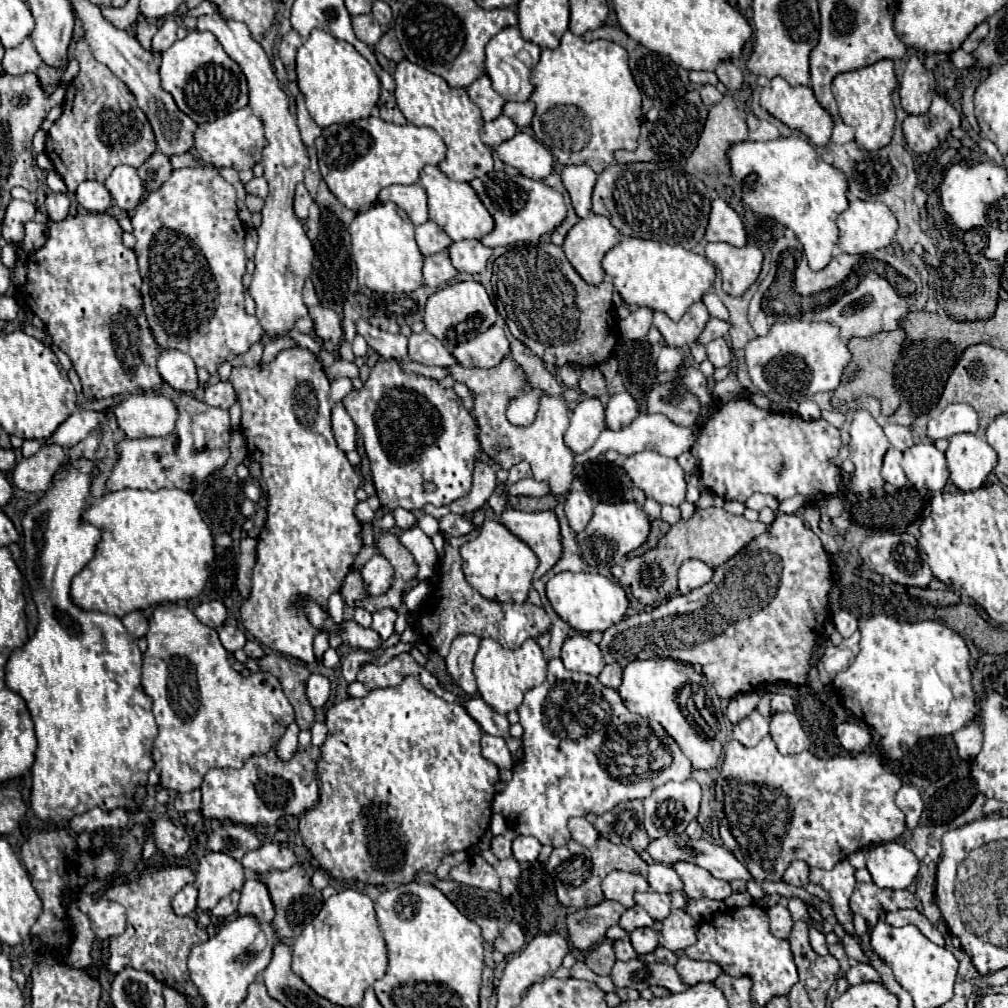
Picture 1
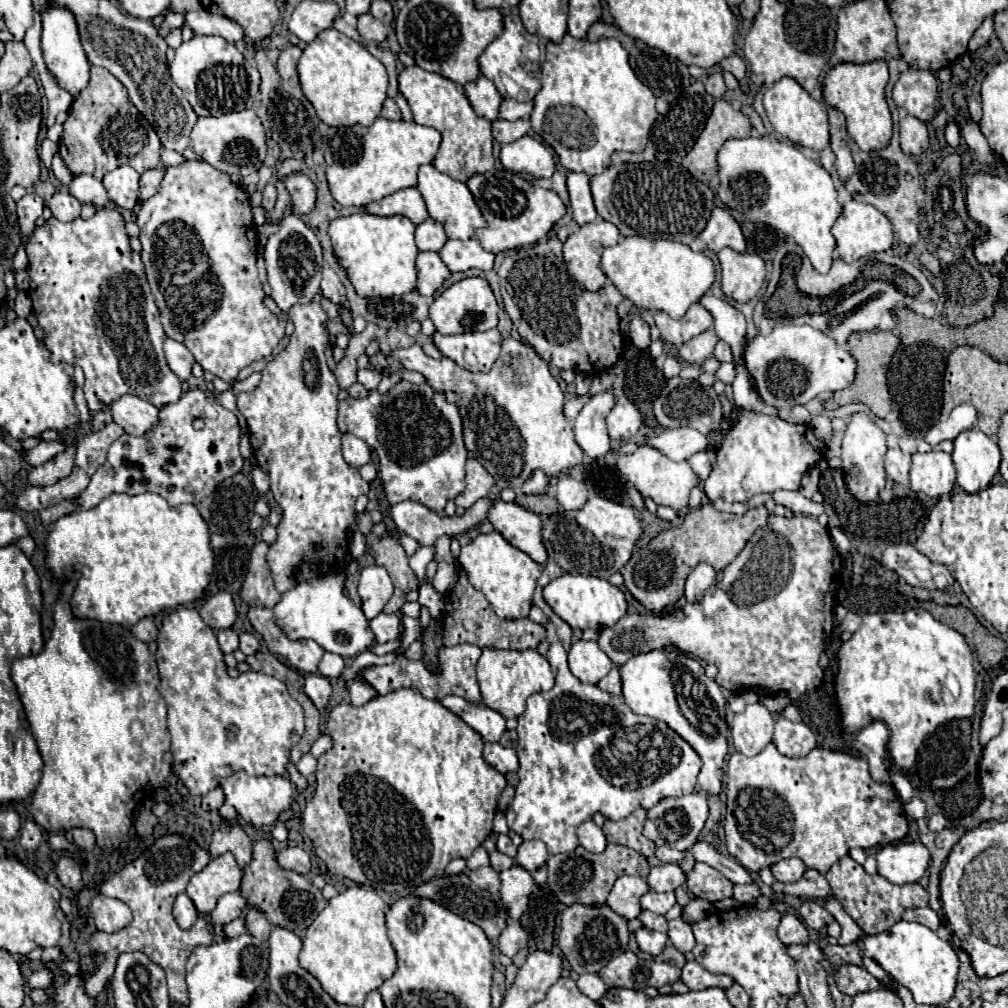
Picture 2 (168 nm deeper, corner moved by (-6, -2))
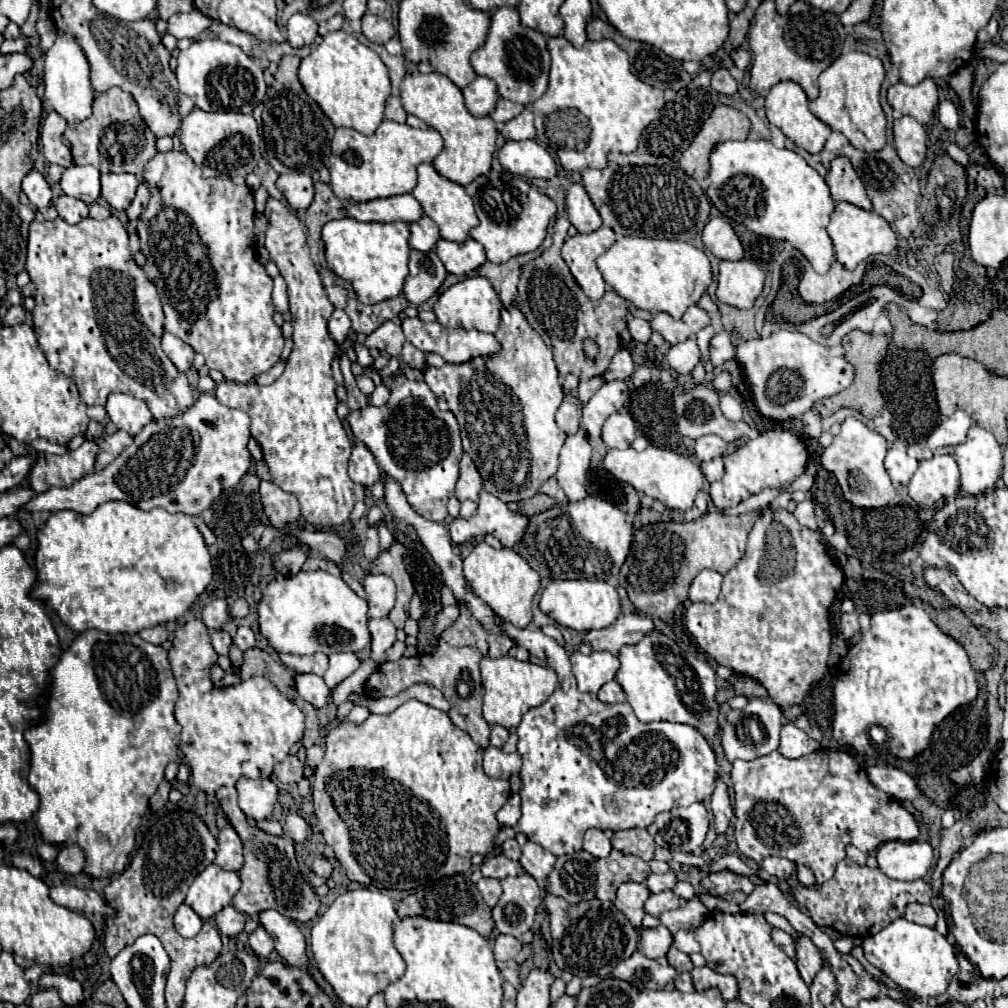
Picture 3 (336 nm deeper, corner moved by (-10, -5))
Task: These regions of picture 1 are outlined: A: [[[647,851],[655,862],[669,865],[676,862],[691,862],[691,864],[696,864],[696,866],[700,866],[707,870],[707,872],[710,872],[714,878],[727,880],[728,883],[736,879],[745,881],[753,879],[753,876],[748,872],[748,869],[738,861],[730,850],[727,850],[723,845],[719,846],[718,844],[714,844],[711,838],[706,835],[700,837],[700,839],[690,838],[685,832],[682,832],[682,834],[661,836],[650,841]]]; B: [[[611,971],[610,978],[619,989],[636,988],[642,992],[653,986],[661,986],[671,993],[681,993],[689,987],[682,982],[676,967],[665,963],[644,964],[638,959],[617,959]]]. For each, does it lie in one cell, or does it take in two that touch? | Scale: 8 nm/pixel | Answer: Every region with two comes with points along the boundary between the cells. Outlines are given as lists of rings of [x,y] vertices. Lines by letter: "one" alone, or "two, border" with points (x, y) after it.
A: one
B: one

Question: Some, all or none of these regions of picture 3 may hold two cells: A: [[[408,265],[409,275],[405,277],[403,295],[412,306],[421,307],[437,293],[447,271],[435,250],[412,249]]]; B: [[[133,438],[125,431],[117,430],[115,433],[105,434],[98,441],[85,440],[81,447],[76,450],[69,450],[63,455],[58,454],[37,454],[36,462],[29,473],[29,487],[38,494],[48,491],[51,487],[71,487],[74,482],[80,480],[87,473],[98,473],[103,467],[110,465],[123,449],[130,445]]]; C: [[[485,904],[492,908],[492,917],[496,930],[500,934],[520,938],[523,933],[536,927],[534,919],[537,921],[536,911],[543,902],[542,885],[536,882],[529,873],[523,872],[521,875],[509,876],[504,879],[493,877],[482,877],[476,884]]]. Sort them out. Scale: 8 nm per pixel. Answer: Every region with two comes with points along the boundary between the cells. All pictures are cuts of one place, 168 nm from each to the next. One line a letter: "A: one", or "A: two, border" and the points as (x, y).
A: one
B: two, border (98, 441), (98, 451), (93, 465), (94, 471)
C: two, border (501, 880), (502, 891), (493, 908)

